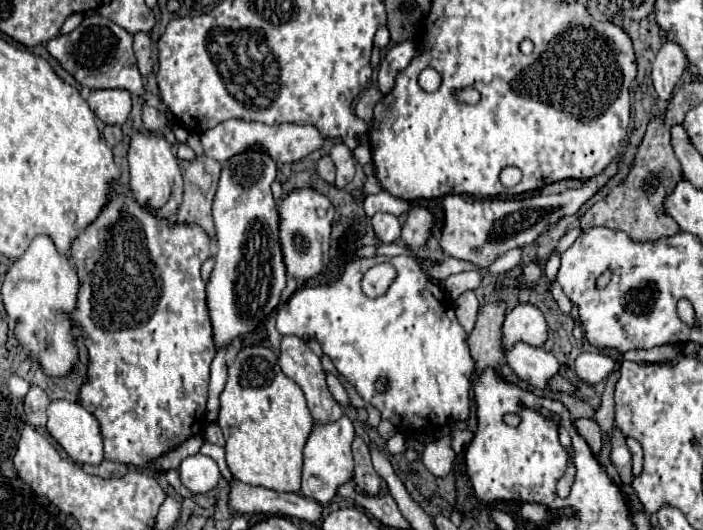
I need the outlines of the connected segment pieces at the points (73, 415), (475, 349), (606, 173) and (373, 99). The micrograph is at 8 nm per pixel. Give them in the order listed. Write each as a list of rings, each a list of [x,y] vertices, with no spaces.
[[[60,399],[48,405],[48,433],[76,463],[98,465],[104,459],[96,417],[74,401]]]
[[[488,303],[478,311],[478,321],[468,337],[470,355],[476,361],[476,375],[484,367],[494,367],[502,371],[506,379],[514,379],[514,373],[510,371],[500,347],[500,327],[504,321],[504,313],[504,303]]]
[[[618,155],[600,175],[588,179],[582,183],[582,187],[562,191],[558,195],[534,195],[530,199],[508,199],[508,201],[466,201],[460,195],[448,195],[444,197],[444,229],[442,229],[442,251],[450,257],[472,261],[478,267],[488,267],[498,255],[528,245],[536,241],[544,231],[548,231],[550,225],[556,225],[564,217],[576,215],[578,209],[592,199],[606,183],[610,177],[614,177],[620,169],[622,155]]]
[[[370,87],[370,89],[366,89],[366,91],[362,93],[362,97],[358,99],[358,103],[356,103],[356,107],[354,107],[356,115],[358,115],[360,119],[364,119],[368,125],[372,123],[372,109],[374,109],[374,105],[378,103],[380,97],[382,97],[382,93],[380,93],[376,87]]]

